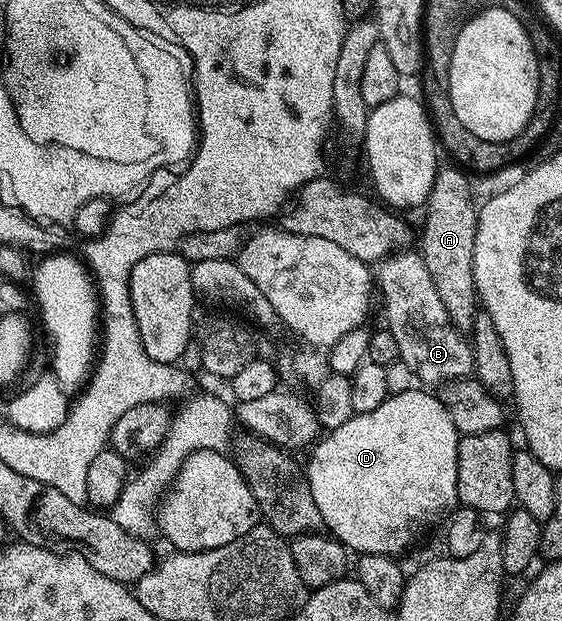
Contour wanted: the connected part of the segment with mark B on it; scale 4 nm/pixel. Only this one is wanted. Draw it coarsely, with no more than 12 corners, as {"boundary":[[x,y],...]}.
{"boundary":[[415,250],[381,259],[386,330],[421,384],[473,374]]}

